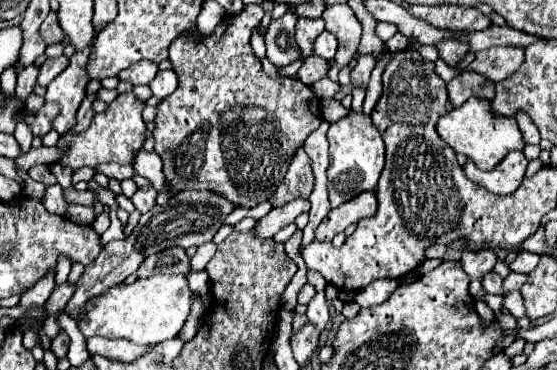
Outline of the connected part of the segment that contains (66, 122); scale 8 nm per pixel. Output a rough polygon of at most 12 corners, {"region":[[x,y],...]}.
{"region":[[91,47],[47,85],[45,101],[61,105],[53,121],[59,135],[73,127],[85,97]]}

